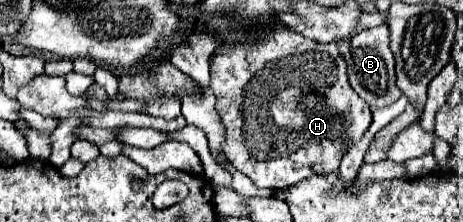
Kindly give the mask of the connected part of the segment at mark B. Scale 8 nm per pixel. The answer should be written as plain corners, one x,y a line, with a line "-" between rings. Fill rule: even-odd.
379,25
373,29
363,29
351,39
349,53
345,53
345,63
347,63
347,75
349,83
355,89
355,93
367,101
371,107
385,107
395,103
401,97
401,89
397,87
397,77
395,77
395,59
391,53
391,37
389,37
389,27

